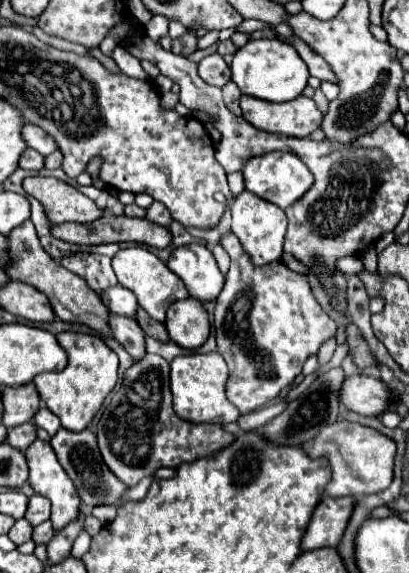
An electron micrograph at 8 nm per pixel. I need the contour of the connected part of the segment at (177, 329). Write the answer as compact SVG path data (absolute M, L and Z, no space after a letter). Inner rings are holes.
M185 298L171 304L165 324L171 340L187 350L199 348L207 340L211 330L209 316L203 304L195 298Z

